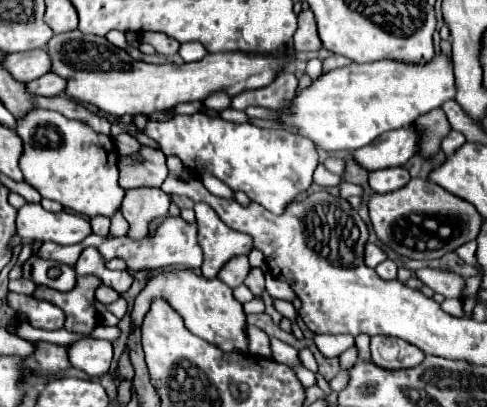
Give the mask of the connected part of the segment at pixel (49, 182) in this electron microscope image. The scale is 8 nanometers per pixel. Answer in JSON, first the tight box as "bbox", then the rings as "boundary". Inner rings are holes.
{"bbox":[16,109,126,217],"boundary":[[[30,109],[22,117],[16,117],[16,133],[24,143],[24,153],[20,157],[20,169],[24,173],[24,179],[40,191],[42,197],[58,201],[64,205],[64,209],[70,209],[72,213],[80,213],[86,217],[106,215],[112,217],[114,211],[120,207],[126,189],[118,183],[118,151],[114,141],[108,135],[100,135],[92,131],[86,123],[74,121],[64,117],[58,111],[48,109]]]}

